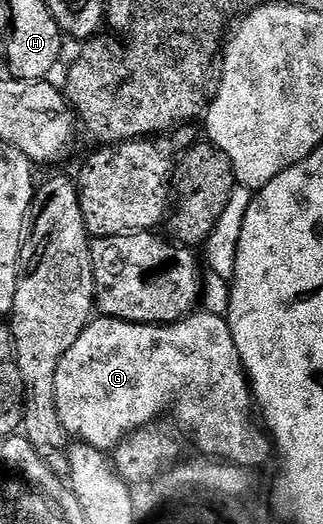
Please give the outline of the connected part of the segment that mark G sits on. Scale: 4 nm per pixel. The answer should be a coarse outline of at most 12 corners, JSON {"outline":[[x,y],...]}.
{"outline":[[220,314],[97,316],[56,367],[66,435],[173,410],[202,455],[274,457]]}

